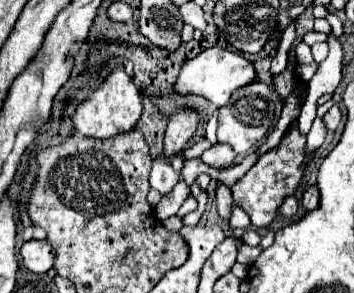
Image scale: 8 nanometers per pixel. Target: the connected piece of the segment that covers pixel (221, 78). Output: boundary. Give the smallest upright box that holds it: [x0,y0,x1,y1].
[175,49,257,107]

